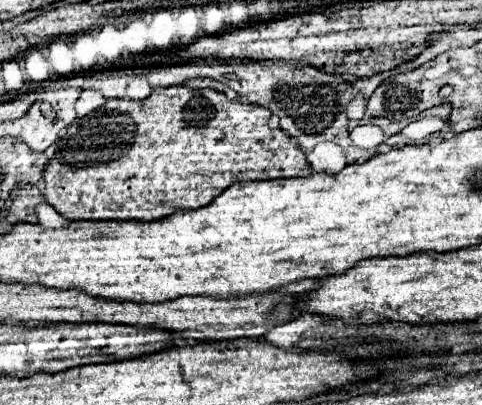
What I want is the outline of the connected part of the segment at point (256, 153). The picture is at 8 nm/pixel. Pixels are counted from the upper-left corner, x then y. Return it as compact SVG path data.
M168 87L158 93L152 93L144 101L126 101L126 99L108 99L108 103L100 109L96 109L92 115L82 117L74 123L78 129L76 135L68 139L58 141L58 153L54 155L52 163L44 171L44 197L46 201L62 213L70 221L158 221L164 219L180 209L200 209L210 205L226 187L230 187L236 181L262 181L262 179L288 179L288 177L308 177L312 175L312 167L308 165L308 159L304 151L294 143L282 129L272 129L270 123L272 113L266 107L258 105L244 105L236 99L228 99L224 93L214 89L188 89L188 87Z

